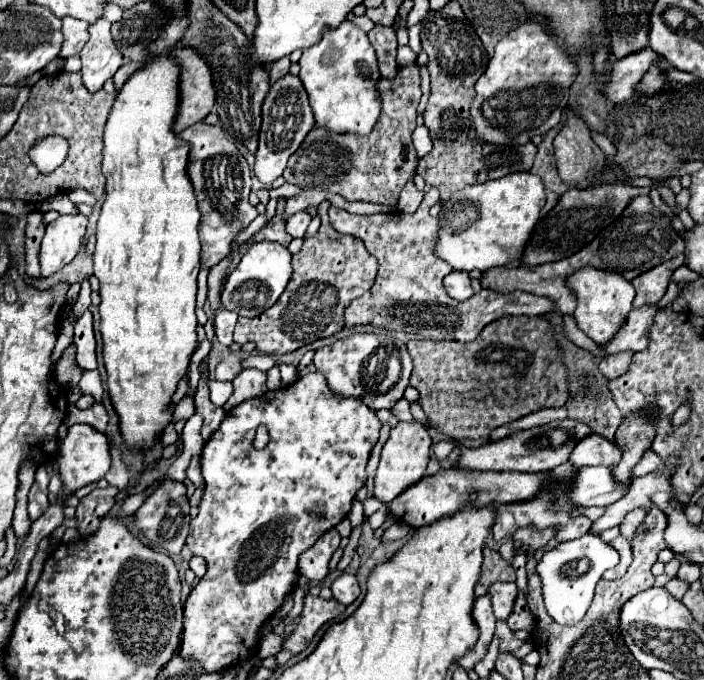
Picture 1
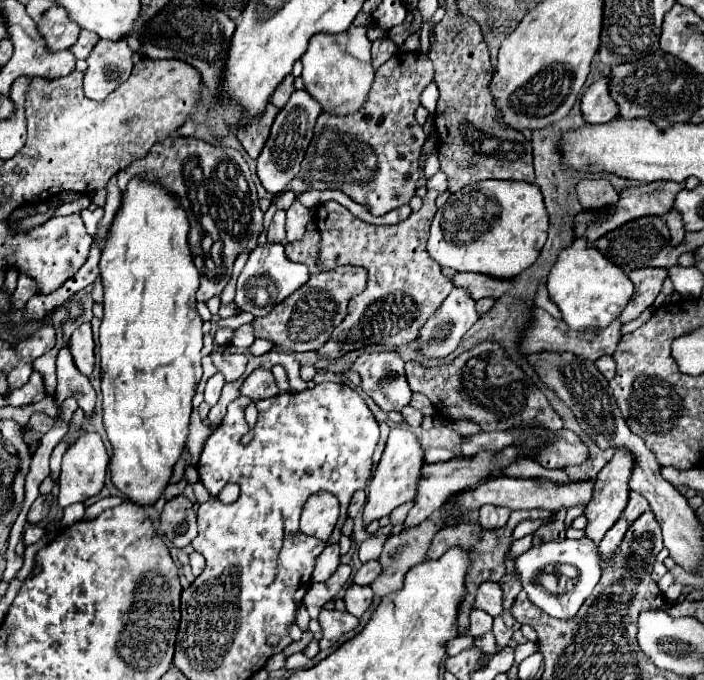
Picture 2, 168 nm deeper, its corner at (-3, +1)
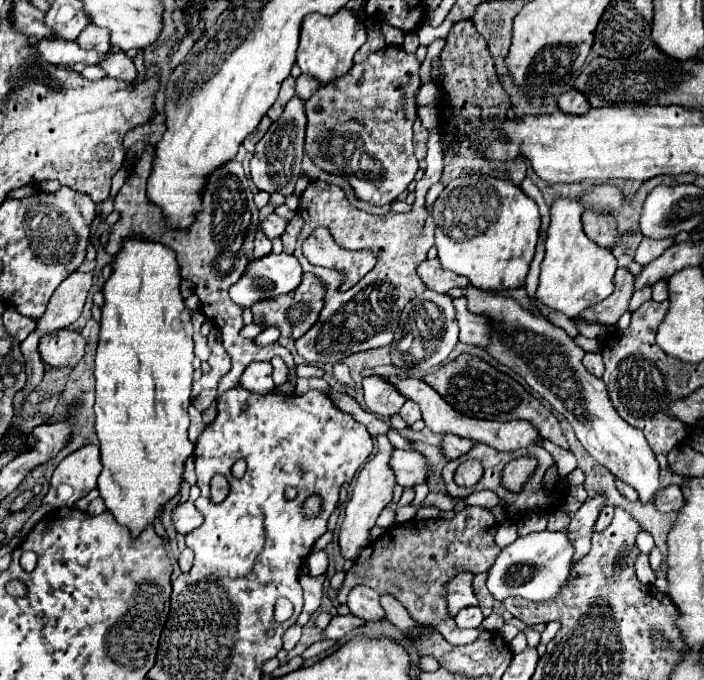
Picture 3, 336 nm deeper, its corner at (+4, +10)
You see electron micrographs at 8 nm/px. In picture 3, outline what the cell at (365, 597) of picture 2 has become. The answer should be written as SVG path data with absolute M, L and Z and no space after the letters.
M354 588L348 596L348 608L354 616L366 622L378 622L384 618L384 608L380 606L380 594L372 588Z

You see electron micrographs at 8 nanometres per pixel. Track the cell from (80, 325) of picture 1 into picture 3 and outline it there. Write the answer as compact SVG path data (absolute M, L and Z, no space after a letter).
M68 328L54 330L52 334L44 334L40 338L40 356L52 368L68 366L74 368L78 360L84 356L84 338L78 332Z

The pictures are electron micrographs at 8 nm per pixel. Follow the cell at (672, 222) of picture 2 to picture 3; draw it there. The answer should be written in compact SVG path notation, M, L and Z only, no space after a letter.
M644 238L642 244L640 244L638 250L636 250L634 260L644 266L644 264L652 262L654 258L658 258L670 244L674 244L672 238L664 238L664 240L646 240L646 238Z

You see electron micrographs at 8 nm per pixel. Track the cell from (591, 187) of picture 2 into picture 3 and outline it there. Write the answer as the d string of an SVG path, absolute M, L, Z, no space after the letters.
M584 212L582 214L584 222L584 232L588 238L592 238L598 246L612 250L618 244L618 230L616 230L616 220L612 216L596 216L594 212Z

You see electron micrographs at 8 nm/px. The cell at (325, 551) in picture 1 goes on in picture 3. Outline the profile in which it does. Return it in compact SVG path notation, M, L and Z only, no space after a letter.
M324 550L314 552L308 556L308 568L310 568L310 576L322 576L328 568L328 556Z

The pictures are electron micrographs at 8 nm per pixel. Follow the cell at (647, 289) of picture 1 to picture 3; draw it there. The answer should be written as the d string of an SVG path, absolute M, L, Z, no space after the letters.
M618 268L614 274L614 286L616 286L614 292L606 300L600 300L592 308L586 308L578 316L574 316L574 320L586 320L590 324L596 322L602 326L614 326L618 322L618 318L626 312L628 302L634 294L632 280L634 280L634 276L626 268Z

